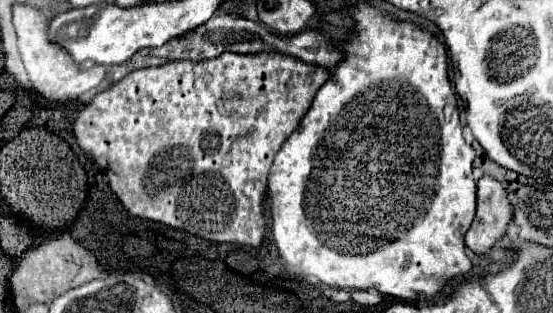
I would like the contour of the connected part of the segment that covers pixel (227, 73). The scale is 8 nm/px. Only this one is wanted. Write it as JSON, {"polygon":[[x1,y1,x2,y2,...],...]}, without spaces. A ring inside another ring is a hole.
{"polygon":[[277,51,249,55,223,53,205,61,175,61,161,67,145,67,97,93,79,113,73,131,77,145,95,159,107,175,111,191,129,213,183,229,201,239,259,247,265,235,261,205,273,157,285,143,285,137,299,127,327,77,327,69,307,65],[249,183,255,183,255,205,247,199,247,195,253,197]]}

